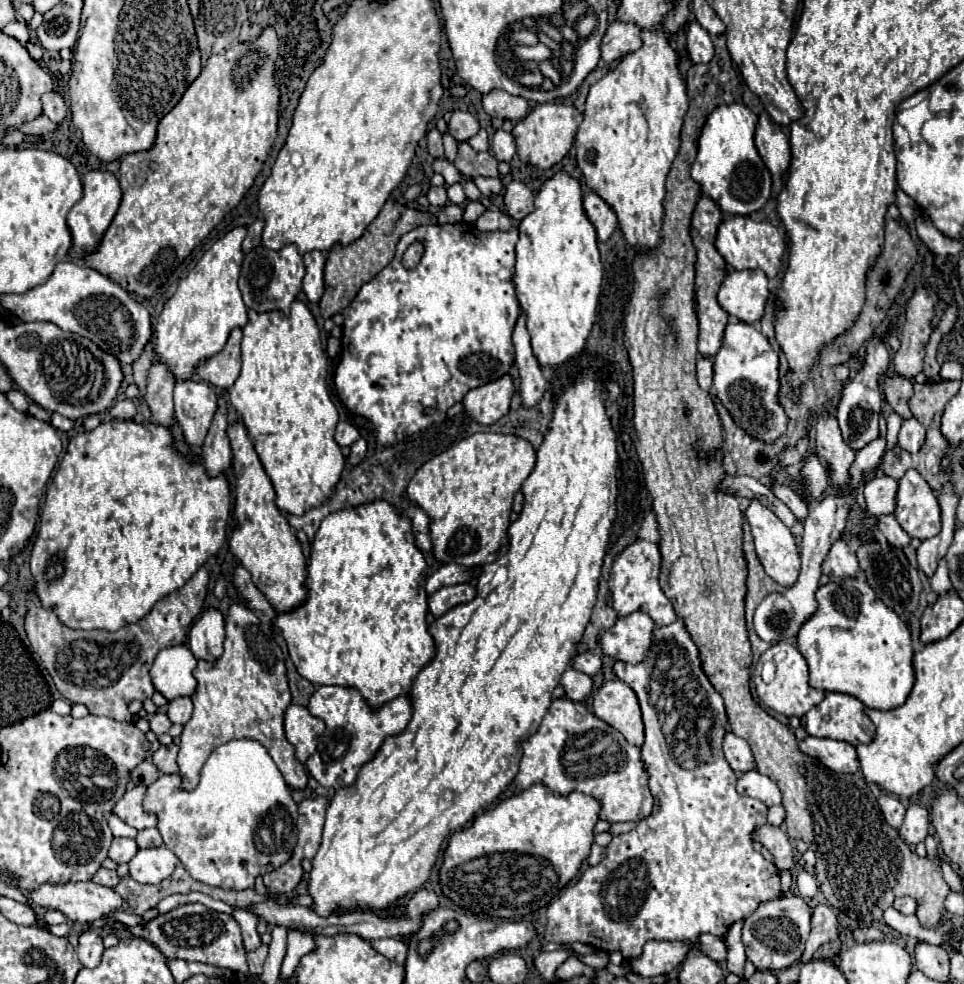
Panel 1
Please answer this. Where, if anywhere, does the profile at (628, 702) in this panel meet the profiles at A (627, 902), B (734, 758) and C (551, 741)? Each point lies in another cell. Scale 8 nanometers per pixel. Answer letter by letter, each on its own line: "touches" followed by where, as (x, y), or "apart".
A: touches (639, 706)
B: apart
C: touches (616, 729)

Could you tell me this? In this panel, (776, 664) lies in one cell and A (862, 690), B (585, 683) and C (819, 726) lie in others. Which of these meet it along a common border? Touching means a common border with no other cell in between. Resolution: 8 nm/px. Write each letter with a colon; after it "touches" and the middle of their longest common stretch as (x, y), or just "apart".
A: touches (808, 669)
B: apart
C: touches (814, 706)

